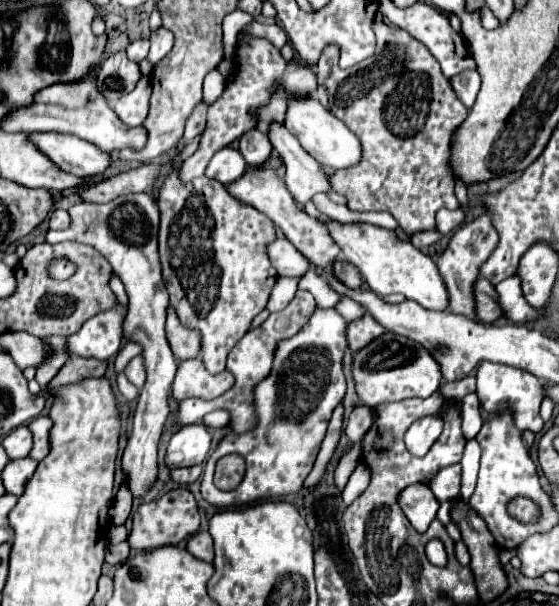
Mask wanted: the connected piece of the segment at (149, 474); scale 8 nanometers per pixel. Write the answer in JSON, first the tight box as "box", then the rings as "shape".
{"box":[47,194,177,496],"shape":[[[127,194],[127,196],[119,196],[107,204],[75,204],[69,208],[71,214],[71,224],[67,230],[49,230],[47,232],[47,242],[49,244],[59,244],[59,242],[81,242],[81,244],[89,244],[95,250],[99,250],[107,262],[113,266],[113,272],[121,278],[121,282],[125,284],[127,296],[129,296],[129,308],[127,308],[127,316],[123,322],[123,338],[127,342],[135,342],[143,348],[141,356],[145,362],[145,372],[147,372],[147,380],[145,386],[141,388],[141,394],[137,398],[137,408],[133,412],[133,430],[127,442],[127,448],[123,452],[123,472],[129,478],[129,488],[133,492],[133,496],[143,496],[147,494],[149,486],[155,482],[157,478],[157,444],[161,438],[161,432],[165,428],[165,422],[169,420],[169,392],[171,392],[171,384],[177,372],[177,360],[169,348],[169,342],[165,338],[165,310],[169,306],[169,298],[167,298],[167,290],[161,278],[161,266],[159,266],[159,254],[157,254],[157,230],[159,230],[159,208],[157,202],[151,200],[149,194]]]}

